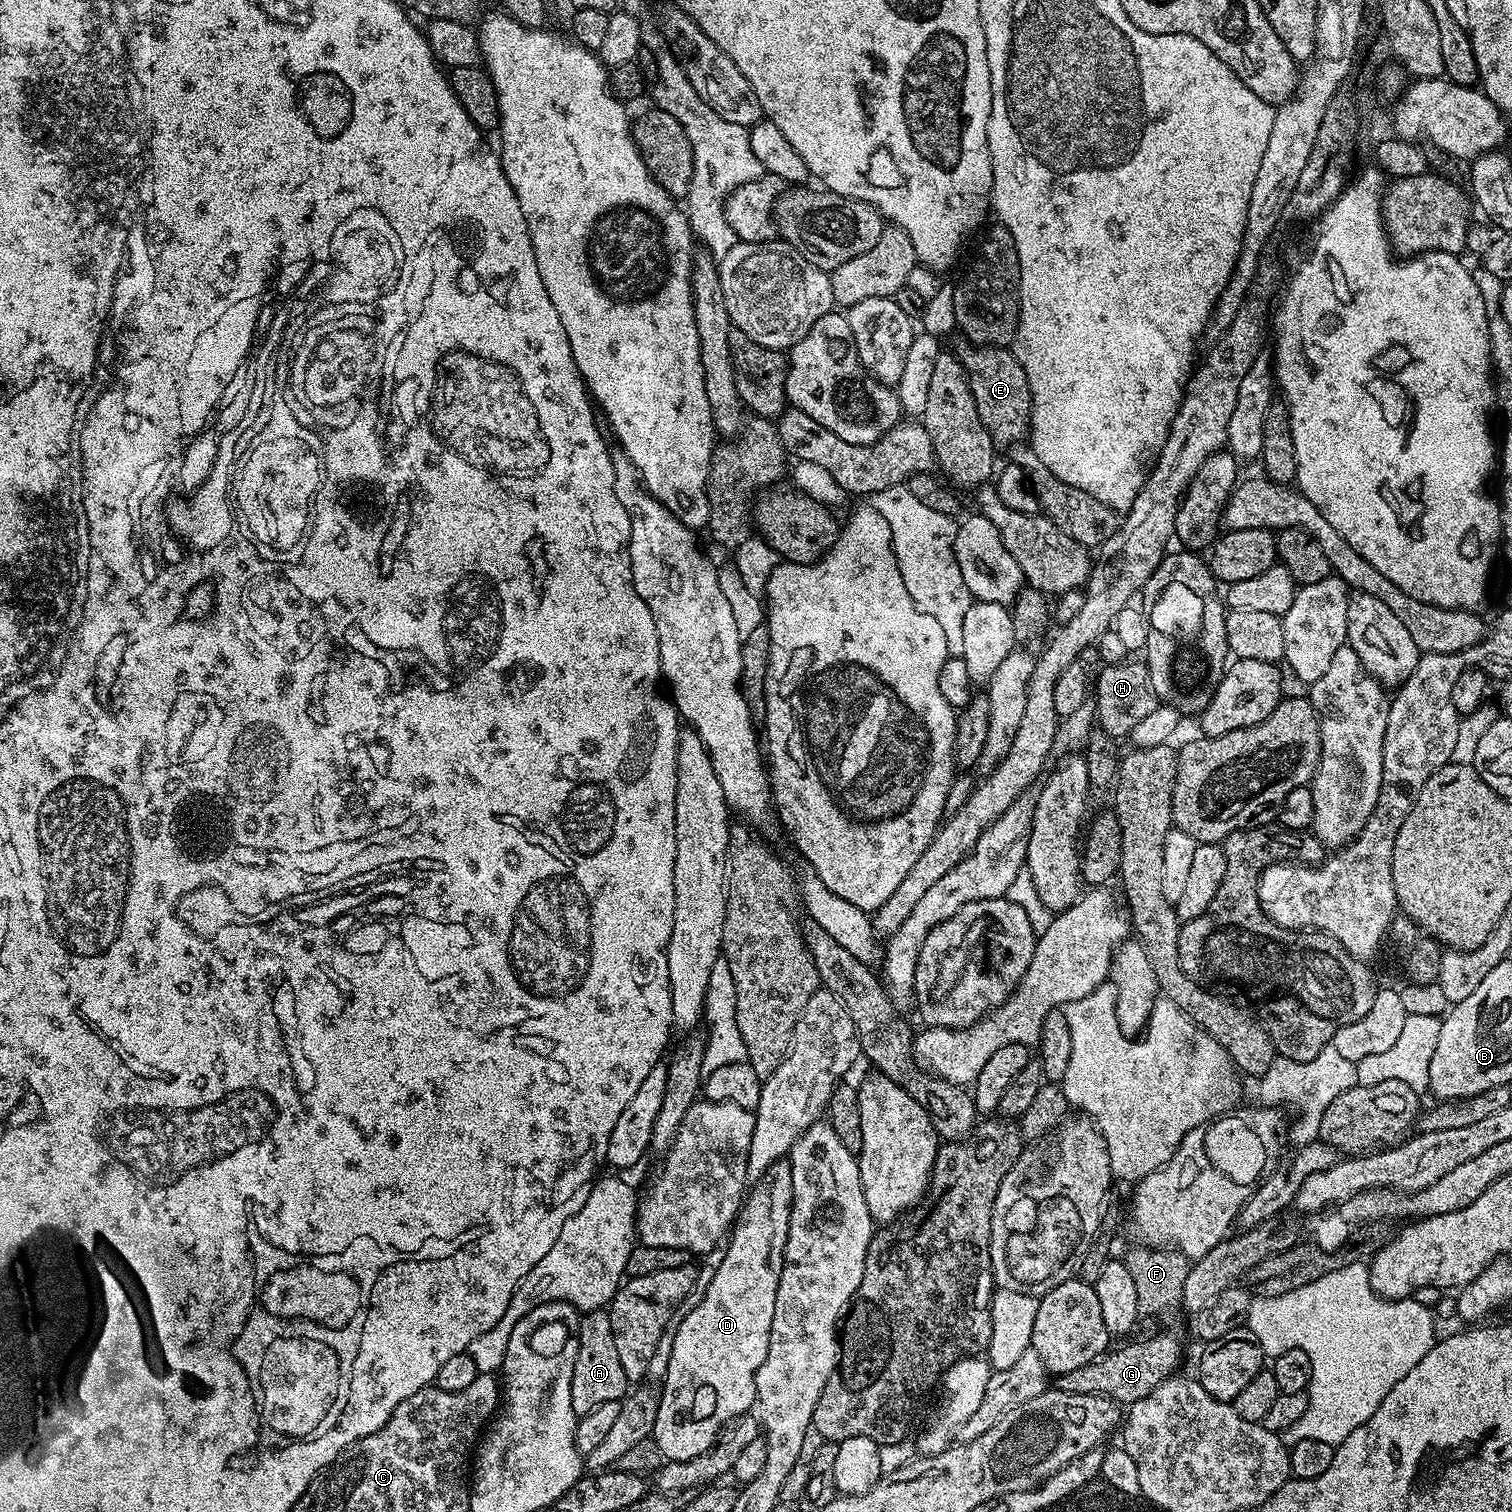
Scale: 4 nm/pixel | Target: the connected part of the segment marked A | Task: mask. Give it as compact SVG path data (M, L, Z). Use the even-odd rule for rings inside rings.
M607 1311L583 1313L580 1317L578 1354L574 1358L574 1378L570 1386L570 1402L577 1417L602 1406L602 1402L623 1401L629 1391L627 1388L630 1388L630 1382L626 1378L626 1370L622 1370L618 1350L614 1347L614 1329L610 1326Z

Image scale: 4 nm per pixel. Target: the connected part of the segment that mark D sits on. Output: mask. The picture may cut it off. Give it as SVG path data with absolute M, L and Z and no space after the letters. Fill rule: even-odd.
M785 1158L774 1162L774 1166L770 1166L770 1170L766 1170L766 1174L758 1177L747 1189L726 1240L725 1257L719 1263L713 1281L706 1287L698 1306L682 1319L673 1336L668 1372L662 1379L664 1394L662 1390L651 1434L665 1460L698 1458L698 1454L716 1443L720 1429L730 1422L730 1418L745 1415L751 1409L748 1407L756 1404L756 1371L758 1366L762 1366L770 1346L770 1322L774 1322L774 1298L782 1278L793 1198L792 1162Z

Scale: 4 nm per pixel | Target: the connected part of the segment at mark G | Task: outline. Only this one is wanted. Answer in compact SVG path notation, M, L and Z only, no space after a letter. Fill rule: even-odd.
M1152 1336L1149 1340L1136 1340L1133 1344L1115 1348L1086 1366L1078 1366L1078 1370L1055 1377L1055 1387L1070 1394L1105 1396L1118 1406L1127 1406L1138 1402L1138 1398L1146 1398L1146 1394L1179 1369L1176 1367L1180 1364L1180 1348L1172 1336Z

